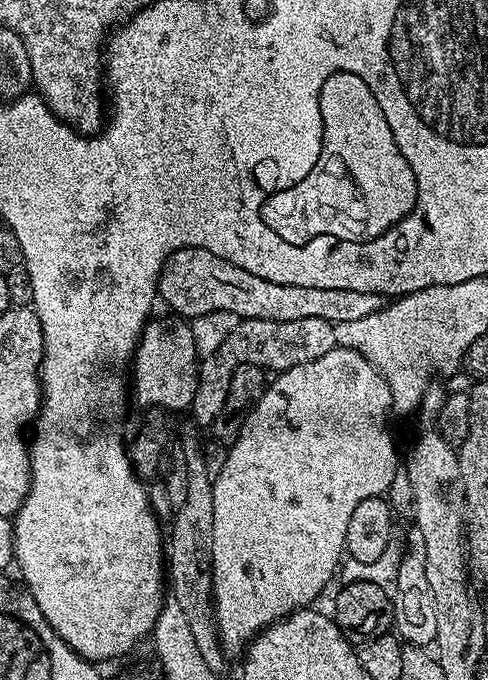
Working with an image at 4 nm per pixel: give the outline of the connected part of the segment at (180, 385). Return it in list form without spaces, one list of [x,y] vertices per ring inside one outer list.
[[[168,314],[165,320],[149,319],[138,341],[134,368],[135,364],[136,384],[140,387],[140,400],[144,406],[160,405],[169,410],[191,409],[200,382],[200,369],[192,325],[187,319],[172,314]]]

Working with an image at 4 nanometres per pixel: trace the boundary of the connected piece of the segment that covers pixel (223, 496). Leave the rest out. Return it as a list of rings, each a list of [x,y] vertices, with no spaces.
[[[337,346],[330,354],[322,354],[322,358],[314,358],[314,362],[306,362],[302,366],[287,368],[275,377],[276,381],[265,387],[262,398],[253,406],[251,414],[240,428],[235,442],[227,449],[228,457],[224,465],[215,473],[214,494],[214,536],[213,536],[213,592],[214,623],[219,632],[220,643],[225,653],[243,653],[246,645],[255,640],[257,635],[270,624],[284,619],[292,612],[315,605],[320,591],[332,580],[336,567],[340,564],[340,555],[345,555],[346,526],[350,526],[350,514],[358,506],[358,502],[366,502],[366,498],[383,497],[391,488],[398,465],[396,465],[396,448],[392,445],[392,436],[387,432],[388,416],[392,412],[390,386],[380,369],[370,363],[361,353],[354,349]]]

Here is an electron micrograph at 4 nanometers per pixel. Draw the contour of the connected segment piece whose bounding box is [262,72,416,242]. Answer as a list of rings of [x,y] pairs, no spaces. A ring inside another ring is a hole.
[[[328,72],[328,83],[340,88],[340,96],[324,94],[320,98],[322,139],[317,160],[320,163],[320,174],[318,174],[320,188],[310,188],[314,192],[312,196],[306,192],[306,188],[296,190],[296,184],[289,188],[273,191],[263,205],[262,216],[265,221],[270,222],[272,229],[284,240],[293,242],[312,240],[316,236],[302,234],[304,230],[300,226],[320,226],[316,222],[314,224],[310,222],[312,220],[310,216],[314,216],[314,220],[316,220],[318,214],[322,214],[320,236],[324,236],[324,230],[326,230],[326,236],[333,236],[339,240],[373,240],[383,232],[389,232],[390,229],[397,227],[400,221],[411,213],[416,204],[416,175],[410,162],[406,162],[402,150],[398,150],[398,142],[394,142],[394,134],[390,130],[382,110],[376,108],[374,94],[370,94],[370,86],[366,86],[366,82],[362,82],[362,78],[358,75],[348,72],[340,72],[340,76],[336,76],[336,72]],[[368,127],[380,127],[380,133],[375,136],[374,133],[364,129]]]

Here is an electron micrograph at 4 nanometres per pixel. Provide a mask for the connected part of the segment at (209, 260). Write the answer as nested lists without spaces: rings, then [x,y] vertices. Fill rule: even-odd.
[[[179,248],[168,257],[160,272],[158,296],[161,301],[165,300],[173,308],[169,308],[173,313],[184,318],[195,318],[202,314],[210,314],[214,310],[230,310],[230,314],[238,314],[245,320],[266,318],[274,322],[298,322],[298,318],[326,318],[334,325],[367,318],[386,304],[385,297],[366,290],[328,290],[319,286],[268,282],[266,278],[258,278],[258,274],[250,274],[234,266],[229,260],[218,258],[218,254],[210,254],[210,250],[201,248]]]

